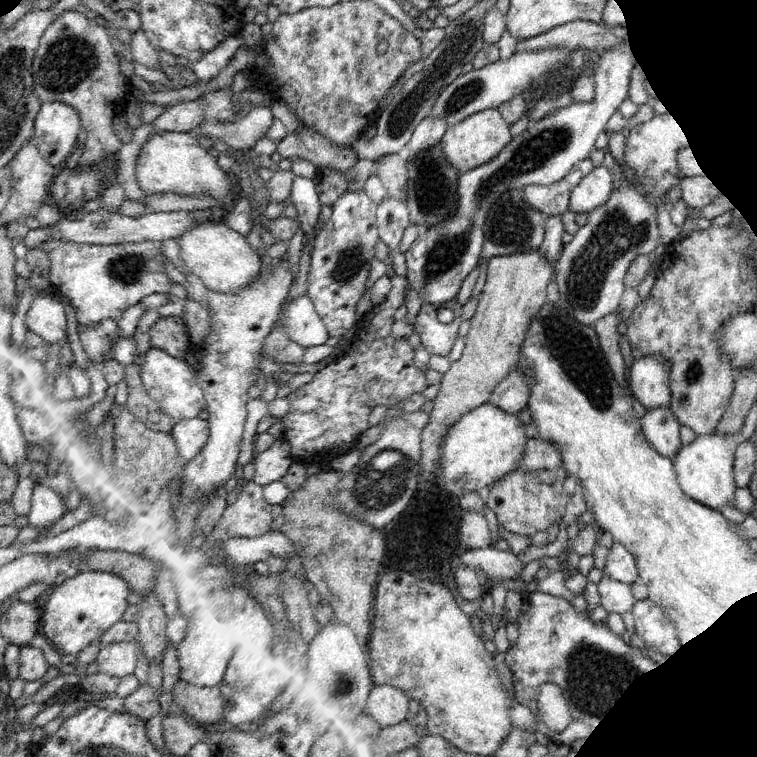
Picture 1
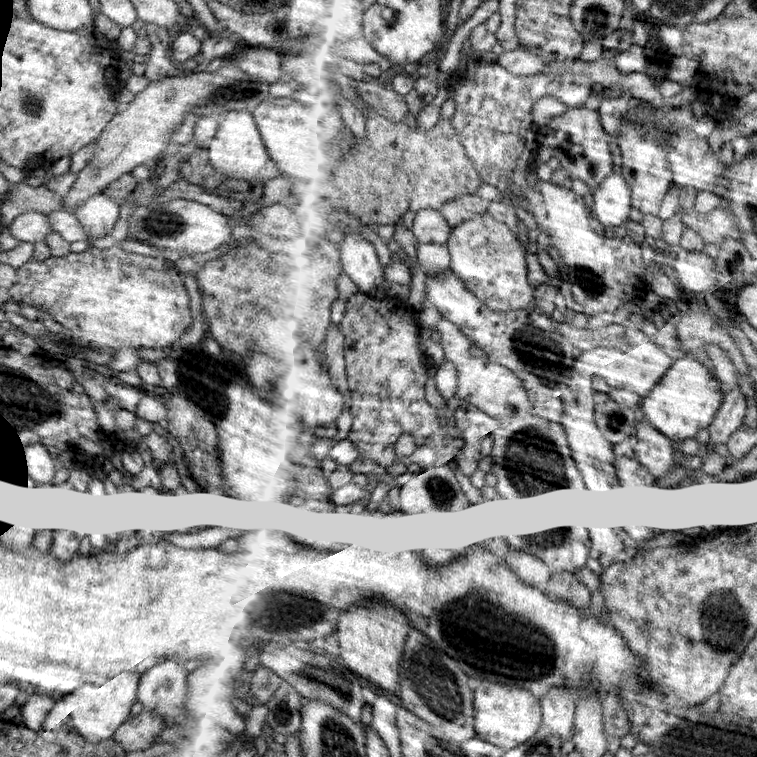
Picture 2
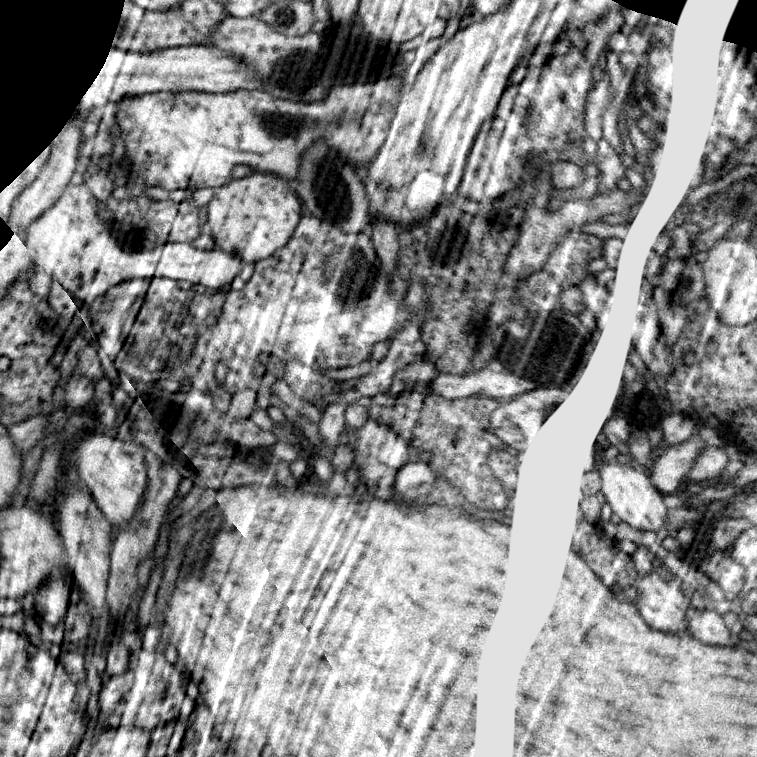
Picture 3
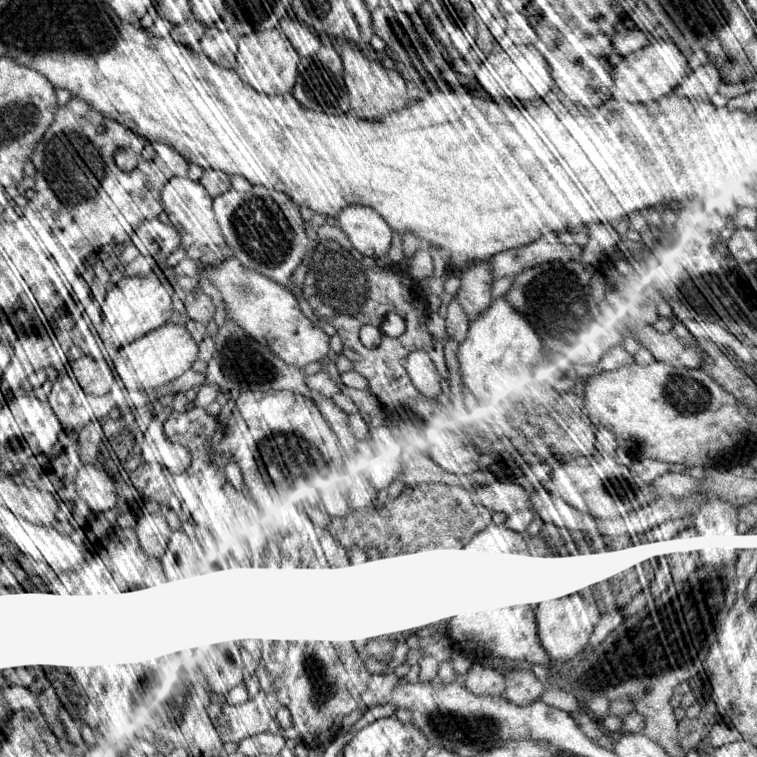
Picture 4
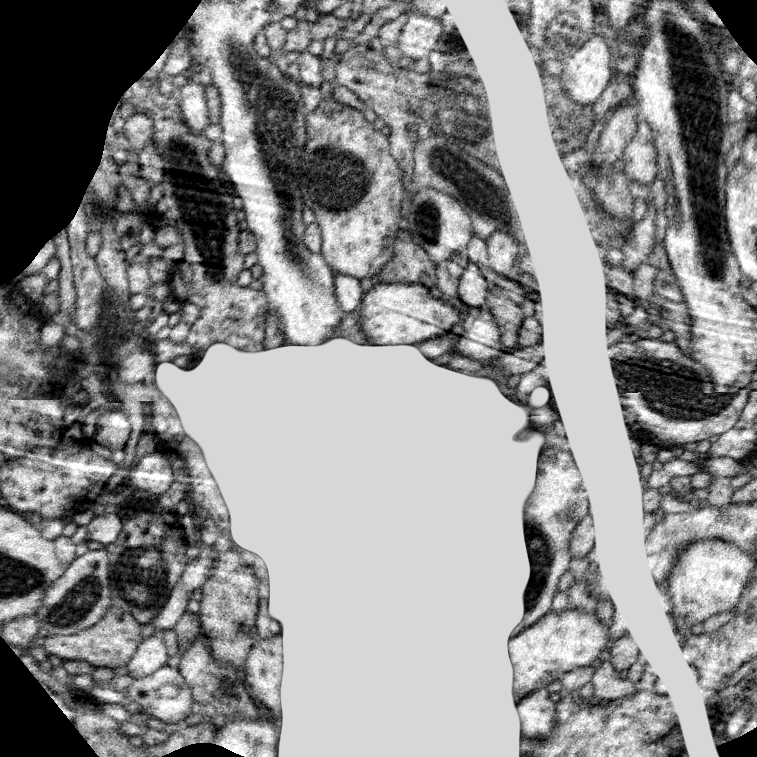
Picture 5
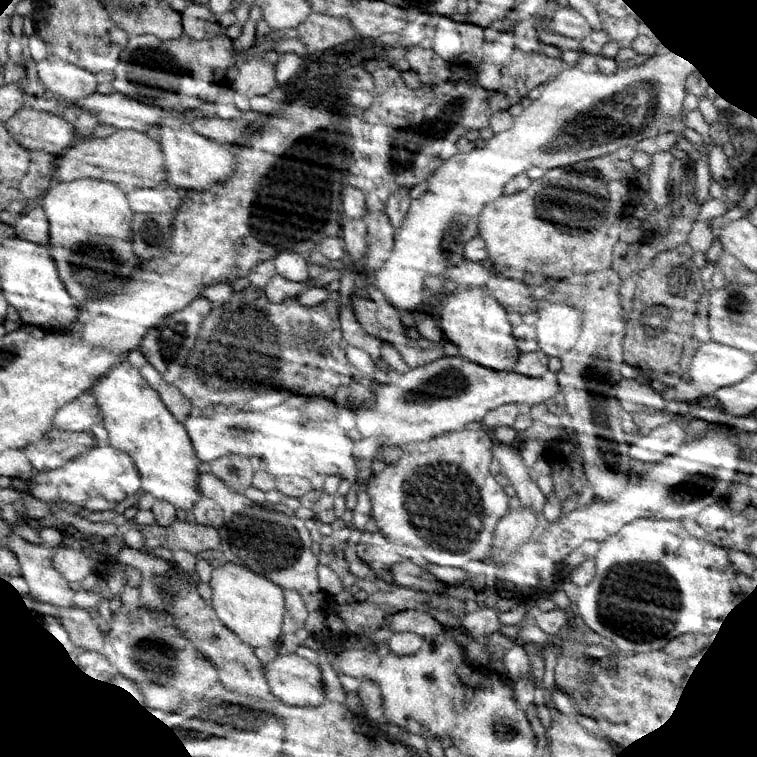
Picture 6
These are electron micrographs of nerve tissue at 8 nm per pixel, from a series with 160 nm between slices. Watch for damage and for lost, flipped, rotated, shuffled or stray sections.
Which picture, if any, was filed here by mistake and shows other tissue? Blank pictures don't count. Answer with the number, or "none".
3

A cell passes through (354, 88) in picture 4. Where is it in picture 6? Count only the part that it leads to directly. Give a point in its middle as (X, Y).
(128, 160)

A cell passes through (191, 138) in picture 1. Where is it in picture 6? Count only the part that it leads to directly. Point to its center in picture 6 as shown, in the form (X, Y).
(138, 423)

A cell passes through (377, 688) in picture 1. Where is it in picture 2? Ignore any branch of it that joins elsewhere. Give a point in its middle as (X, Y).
(99, 216)

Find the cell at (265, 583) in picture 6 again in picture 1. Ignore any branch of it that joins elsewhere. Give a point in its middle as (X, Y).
(220, 258)

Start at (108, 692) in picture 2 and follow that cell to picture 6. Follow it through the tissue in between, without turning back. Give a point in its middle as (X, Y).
(284, 8)

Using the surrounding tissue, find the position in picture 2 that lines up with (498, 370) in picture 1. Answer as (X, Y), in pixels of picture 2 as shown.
(287, 545)

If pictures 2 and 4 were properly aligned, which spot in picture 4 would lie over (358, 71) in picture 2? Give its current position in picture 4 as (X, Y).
(433, 684)

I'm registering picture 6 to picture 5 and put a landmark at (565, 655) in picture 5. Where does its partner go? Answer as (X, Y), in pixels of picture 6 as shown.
(177, 487)

